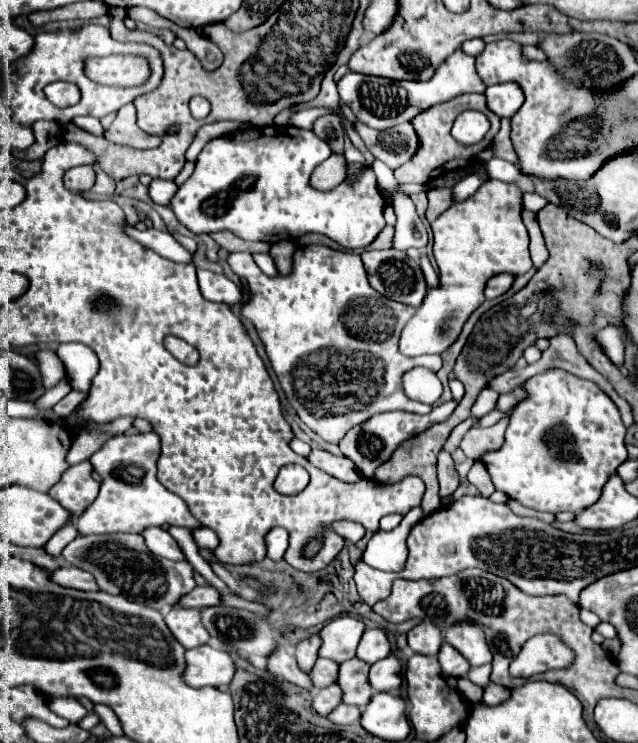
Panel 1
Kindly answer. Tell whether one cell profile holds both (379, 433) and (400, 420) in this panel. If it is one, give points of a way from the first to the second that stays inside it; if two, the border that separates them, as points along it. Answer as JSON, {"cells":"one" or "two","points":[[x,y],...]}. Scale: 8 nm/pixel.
{"cells":"one","points":[[390,427]]}

